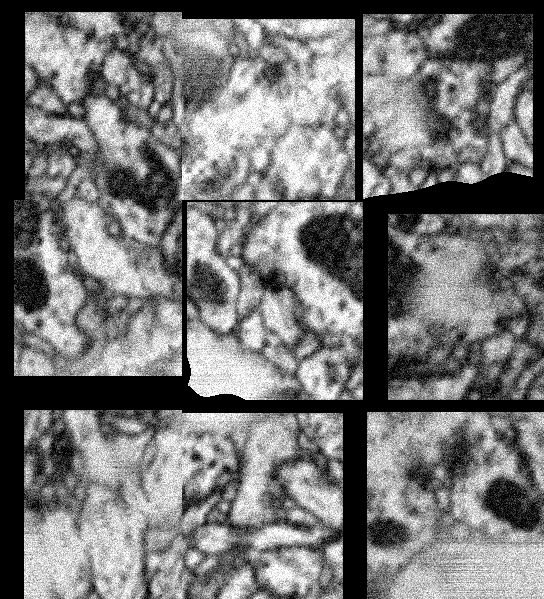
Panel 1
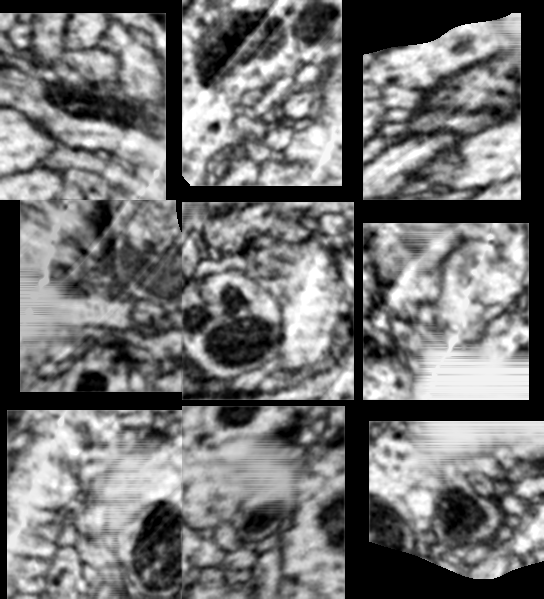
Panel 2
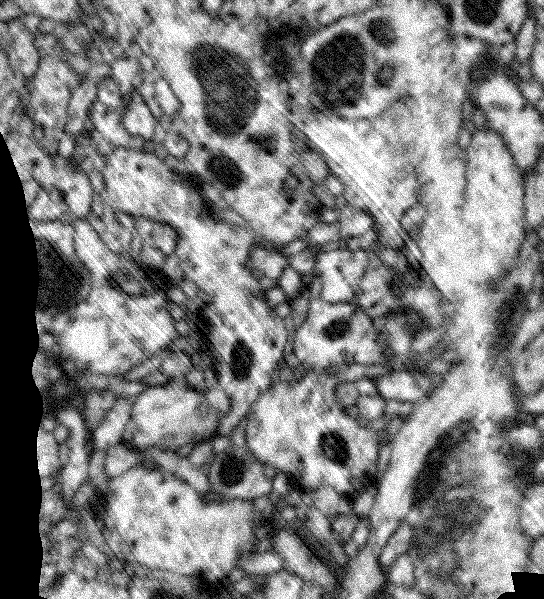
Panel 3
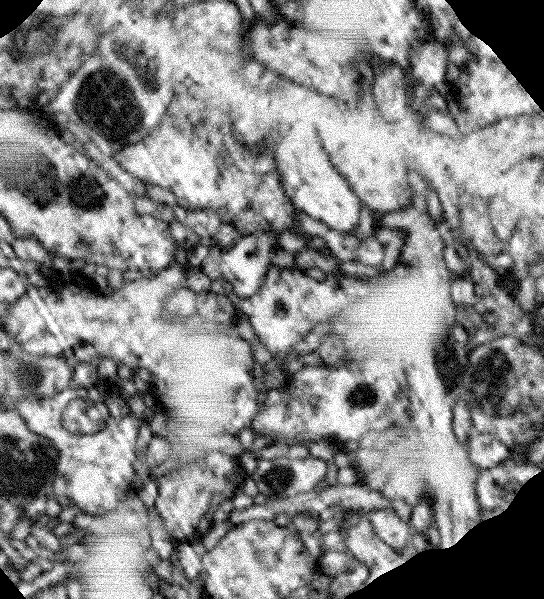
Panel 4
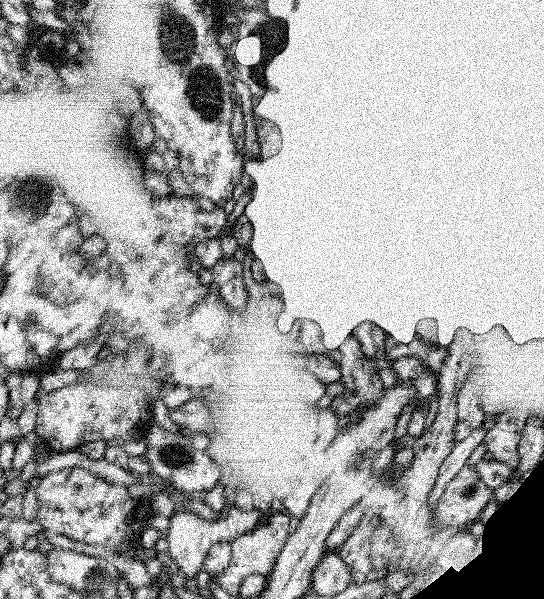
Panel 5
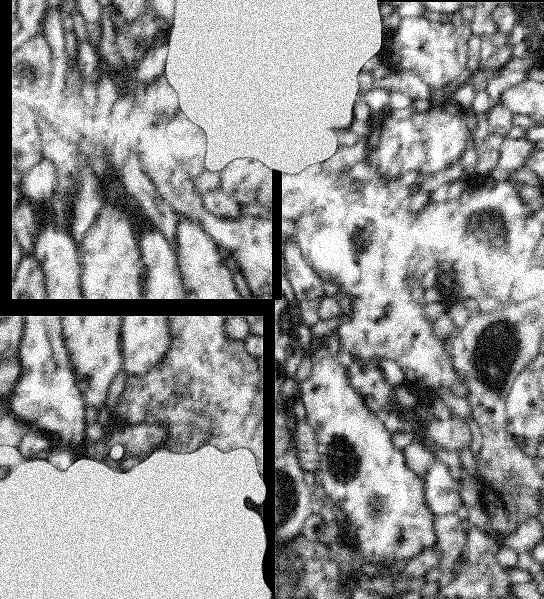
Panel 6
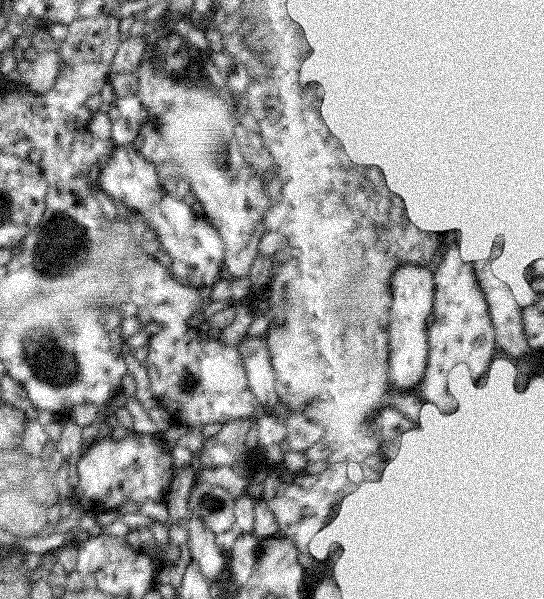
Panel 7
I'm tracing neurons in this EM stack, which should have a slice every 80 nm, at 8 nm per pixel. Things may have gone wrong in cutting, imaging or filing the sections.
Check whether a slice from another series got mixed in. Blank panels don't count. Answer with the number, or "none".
none

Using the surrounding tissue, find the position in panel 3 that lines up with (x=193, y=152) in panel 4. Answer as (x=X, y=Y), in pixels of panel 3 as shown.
(x=381, y=159)

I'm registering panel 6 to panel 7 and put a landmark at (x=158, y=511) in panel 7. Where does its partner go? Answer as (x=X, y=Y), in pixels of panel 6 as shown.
(x=390, y=102)

